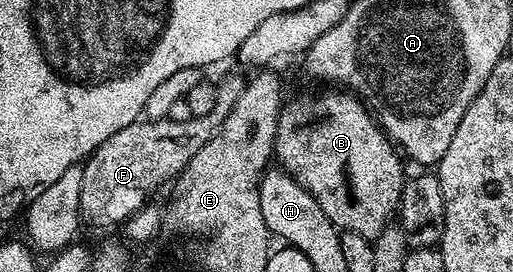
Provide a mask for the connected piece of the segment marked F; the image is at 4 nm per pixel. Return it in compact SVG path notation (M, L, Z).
M229 76L225 81L220 81L217 93L219 102L210 116L192 116L187 122L175 122L171 119L154 120L152 122L138 122L131 126L123 126L119 134L111 134L103 146L93 151L92 156L84 163L83 191L79 198L81 218L86 225L94 224L97 228L113 228L116 224L124 225L139 209L146 207L149 200L169 179L180 177L185 167L207 146L207 142L217 131L217 127L225 121L225 116L235 106L239 94L245 89L246 81L237 76Z

